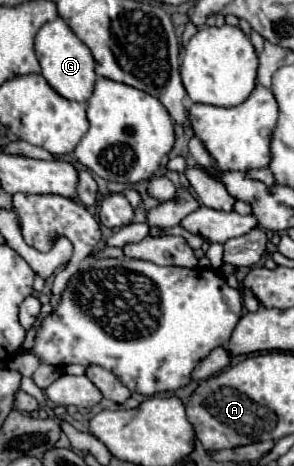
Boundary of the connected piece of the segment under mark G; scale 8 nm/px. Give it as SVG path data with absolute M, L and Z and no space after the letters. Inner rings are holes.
M63 18L47 22L35 36L35 52L41 64L41 74L49 82L49 86L59 92L67 100L87 102L93 94L95 86L95 60L91 50L69 30Z

